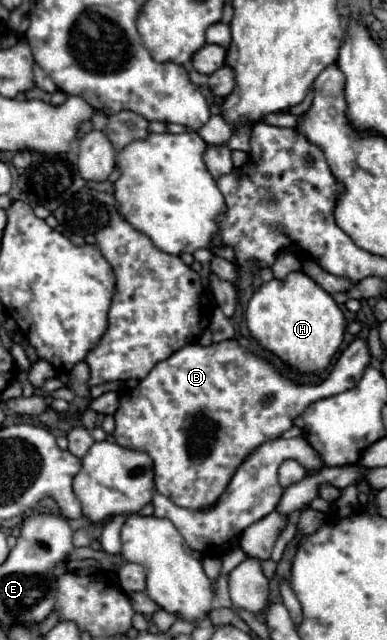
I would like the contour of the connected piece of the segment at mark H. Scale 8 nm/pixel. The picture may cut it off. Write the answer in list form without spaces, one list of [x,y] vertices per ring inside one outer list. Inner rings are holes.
[[[302,270],[290,272],[284,280],[272,278],[270,282],[264,282],[248,300],[246,322],[250,334],[262,348],[274,352],[298,372],[326,368],[338,352],[346,330],[346,318],[332,294],[322,290],[318,282]]]

